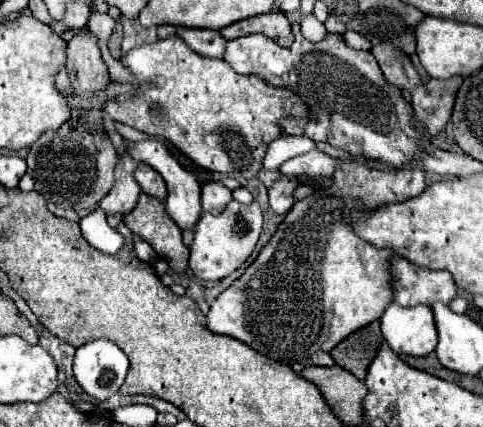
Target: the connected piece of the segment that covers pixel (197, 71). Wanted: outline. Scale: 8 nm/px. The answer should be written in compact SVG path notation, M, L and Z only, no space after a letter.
M167 37L149 45L139 45L127 53L123 65L137 77L137 85L149 85L149 89L143 91L139 97L133 95L125 103L117 103L115 99L107 101L105 111L109 113L109 117L147 135L165 137L191 161L207 171L235 173L237 177L253 179L263 167L267 145L283 135L279 121L287 117L309 115L309 109L291 89L277 89L257 75L241 75L233 71L223 59L201 57L199 53L193 53L189 45L183 43L179 37Z

